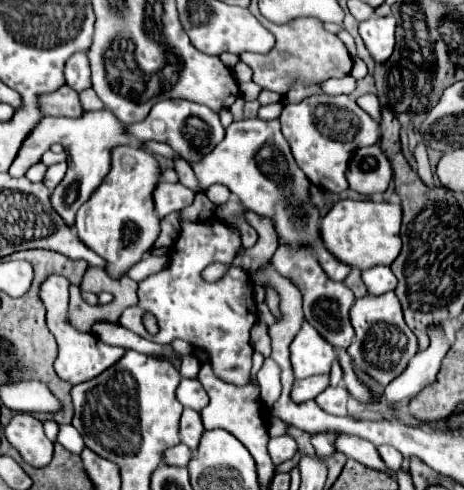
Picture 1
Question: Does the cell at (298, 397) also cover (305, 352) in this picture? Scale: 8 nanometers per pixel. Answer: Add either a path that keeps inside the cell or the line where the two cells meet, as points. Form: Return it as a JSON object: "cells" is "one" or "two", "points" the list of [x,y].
{"cells":"two","points":[[294,380],[303,380],[307,377],[312,377],[315,375],[329,376]]}

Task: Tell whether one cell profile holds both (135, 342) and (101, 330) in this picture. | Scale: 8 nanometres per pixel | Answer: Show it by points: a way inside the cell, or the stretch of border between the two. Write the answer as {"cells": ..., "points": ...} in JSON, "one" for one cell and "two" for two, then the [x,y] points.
{"cells":"one","points":[[118,336]]}

